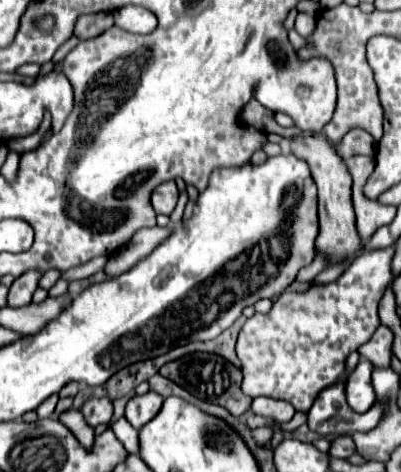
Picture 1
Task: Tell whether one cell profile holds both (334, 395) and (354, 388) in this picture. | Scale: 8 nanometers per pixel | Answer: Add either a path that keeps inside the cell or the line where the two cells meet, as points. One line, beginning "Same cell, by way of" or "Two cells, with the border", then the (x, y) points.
Two cells, with the border (344, 380), (345, 395), (347, 396), (347, 405), (355, 413), (366, 413), (376, 403)

